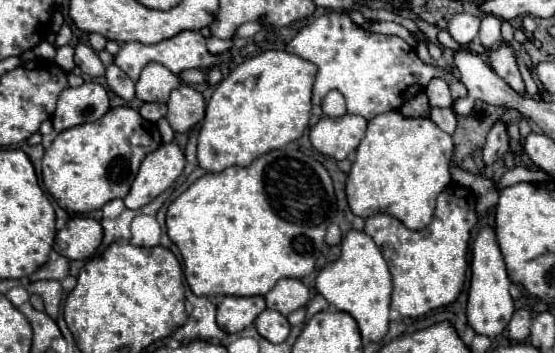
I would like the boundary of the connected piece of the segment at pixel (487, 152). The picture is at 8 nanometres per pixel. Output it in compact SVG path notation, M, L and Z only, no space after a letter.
M496 123L492 127L492 131L488 133L488 139L486 139L486 145L484 145L484 163L492 165L500 157L504 157L506 151L508 151L506 125L504 123Z

